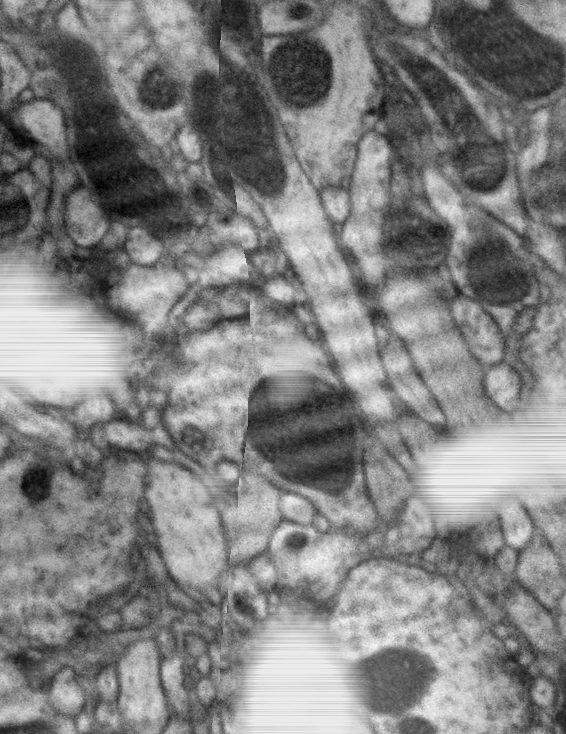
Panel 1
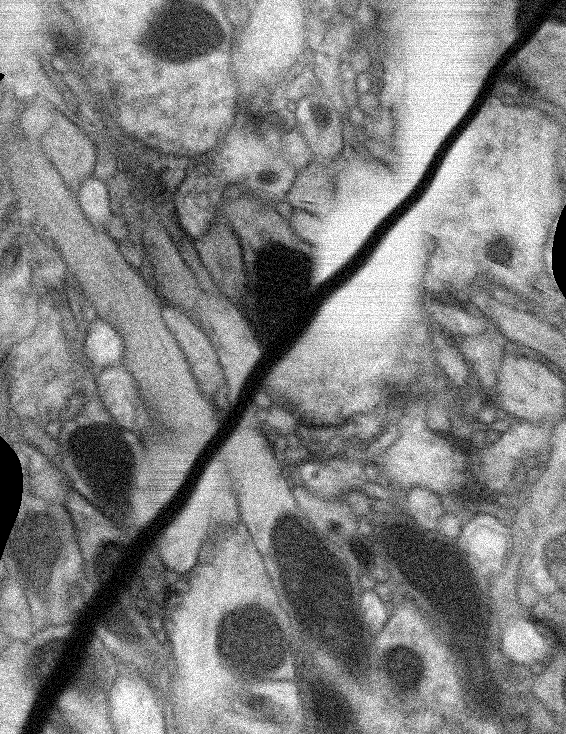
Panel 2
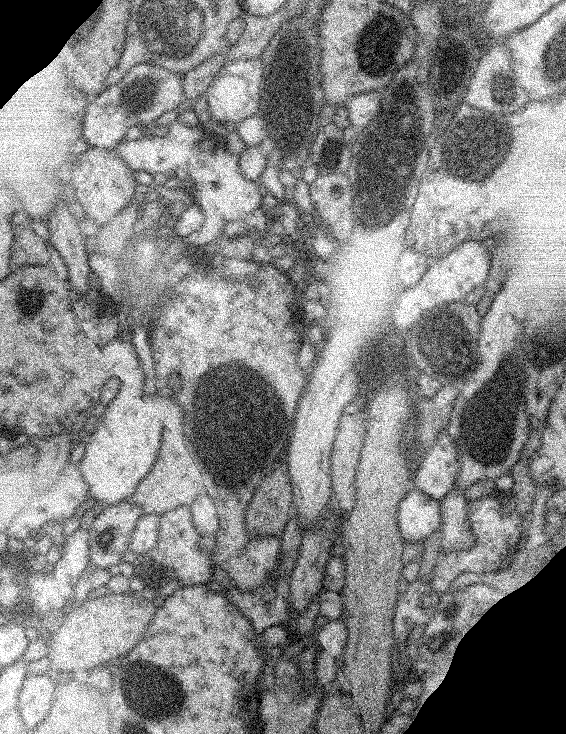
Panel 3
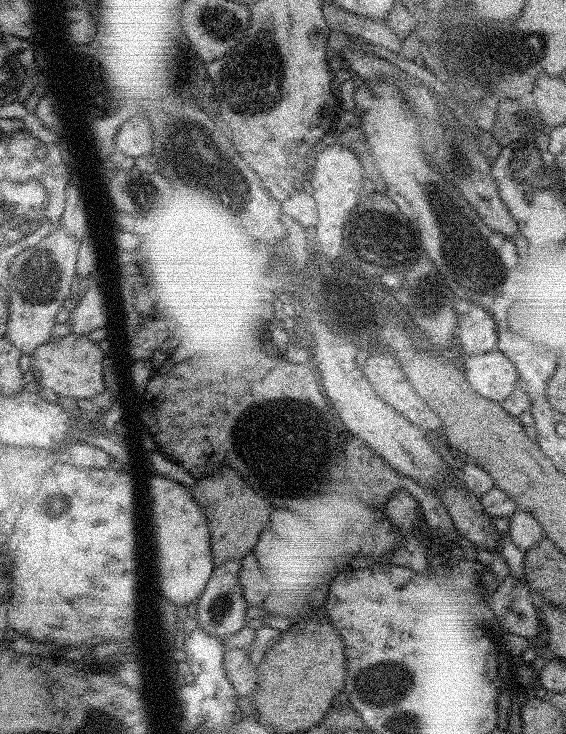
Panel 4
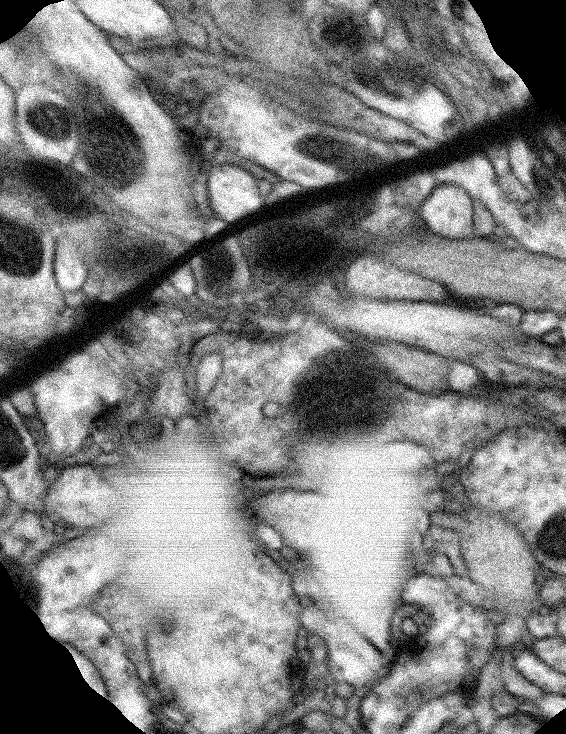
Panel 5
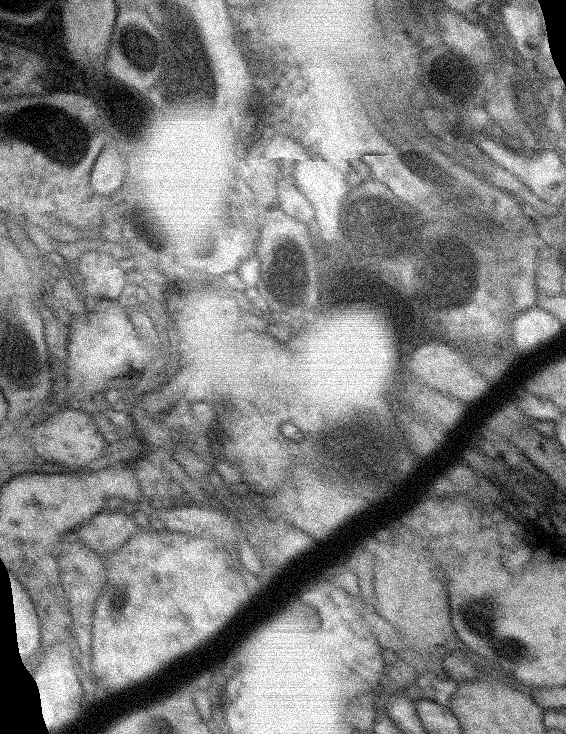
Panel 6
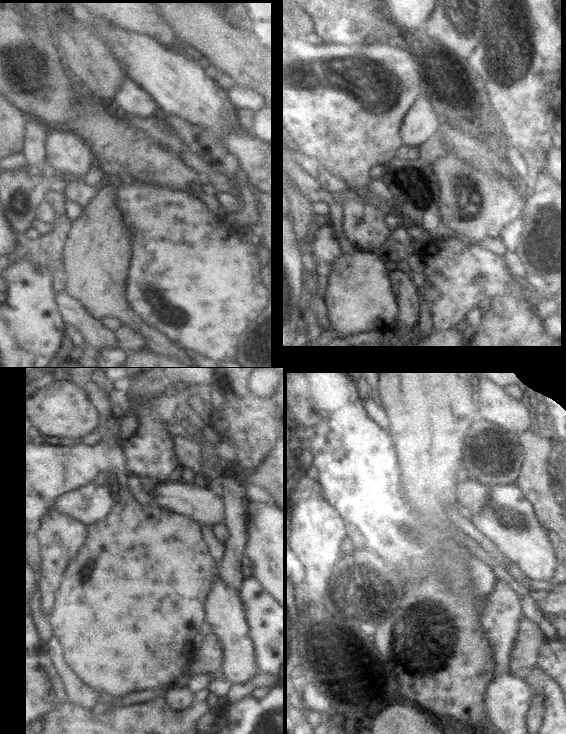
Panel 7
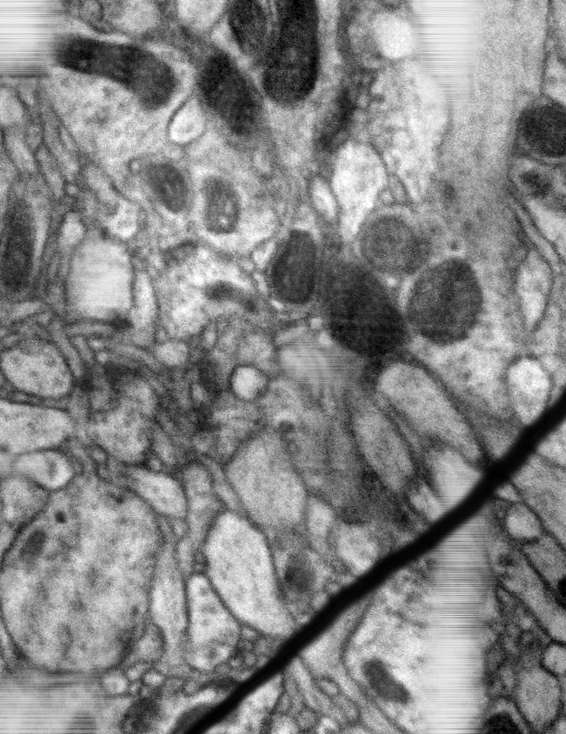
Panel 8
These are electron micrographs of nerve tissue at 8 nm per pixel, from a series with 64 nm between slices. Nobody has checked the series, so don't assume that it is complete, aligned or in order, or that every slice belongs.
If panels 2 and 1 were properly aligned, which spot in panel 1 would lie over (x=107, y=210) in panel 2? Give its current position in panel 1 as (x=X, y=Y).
(x=503, y=518)

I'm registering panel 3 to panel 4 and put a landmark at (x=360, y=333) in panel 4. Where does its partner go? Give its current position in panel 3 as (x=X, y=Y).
(x=361, y=392)

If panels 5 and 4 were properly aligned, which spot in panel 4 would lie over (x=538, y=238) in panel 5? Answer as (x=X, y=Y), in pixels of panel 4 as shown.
(x=553, y=444)

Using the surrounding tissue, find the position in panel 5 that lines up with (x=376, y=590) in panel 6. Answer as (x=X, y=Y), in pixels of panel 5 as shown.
(x=466, y=560)

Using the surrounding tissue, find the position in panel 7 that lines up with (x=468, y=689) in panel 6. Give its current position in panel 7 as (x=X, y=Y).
(x=134, y=356)

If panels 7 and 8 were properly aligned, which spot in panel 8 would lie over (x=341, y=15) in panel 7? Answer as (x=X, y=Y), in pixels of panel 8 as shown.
(x=128, y=4)

